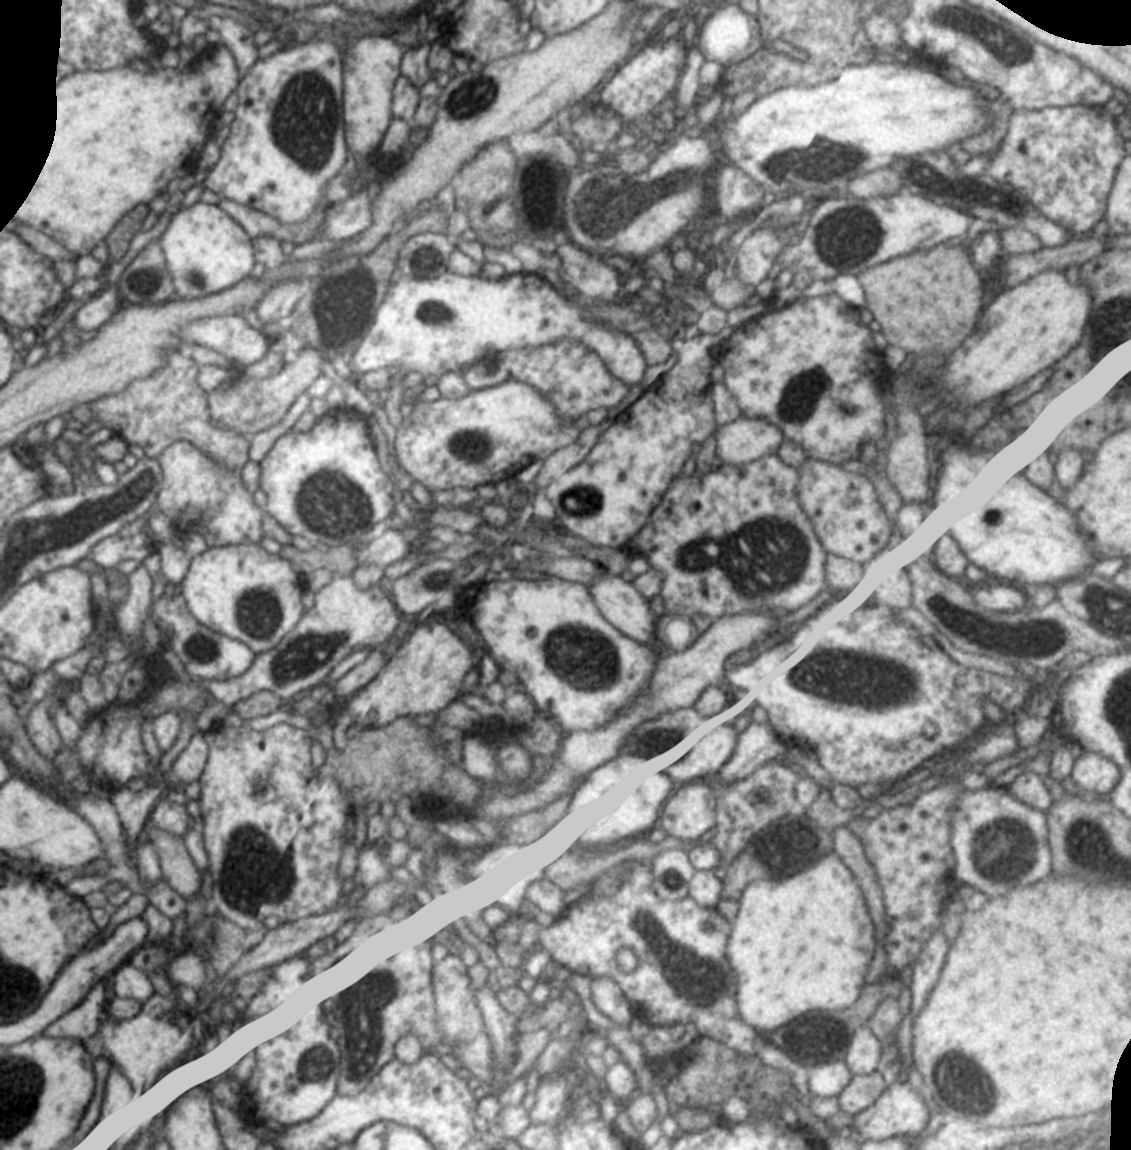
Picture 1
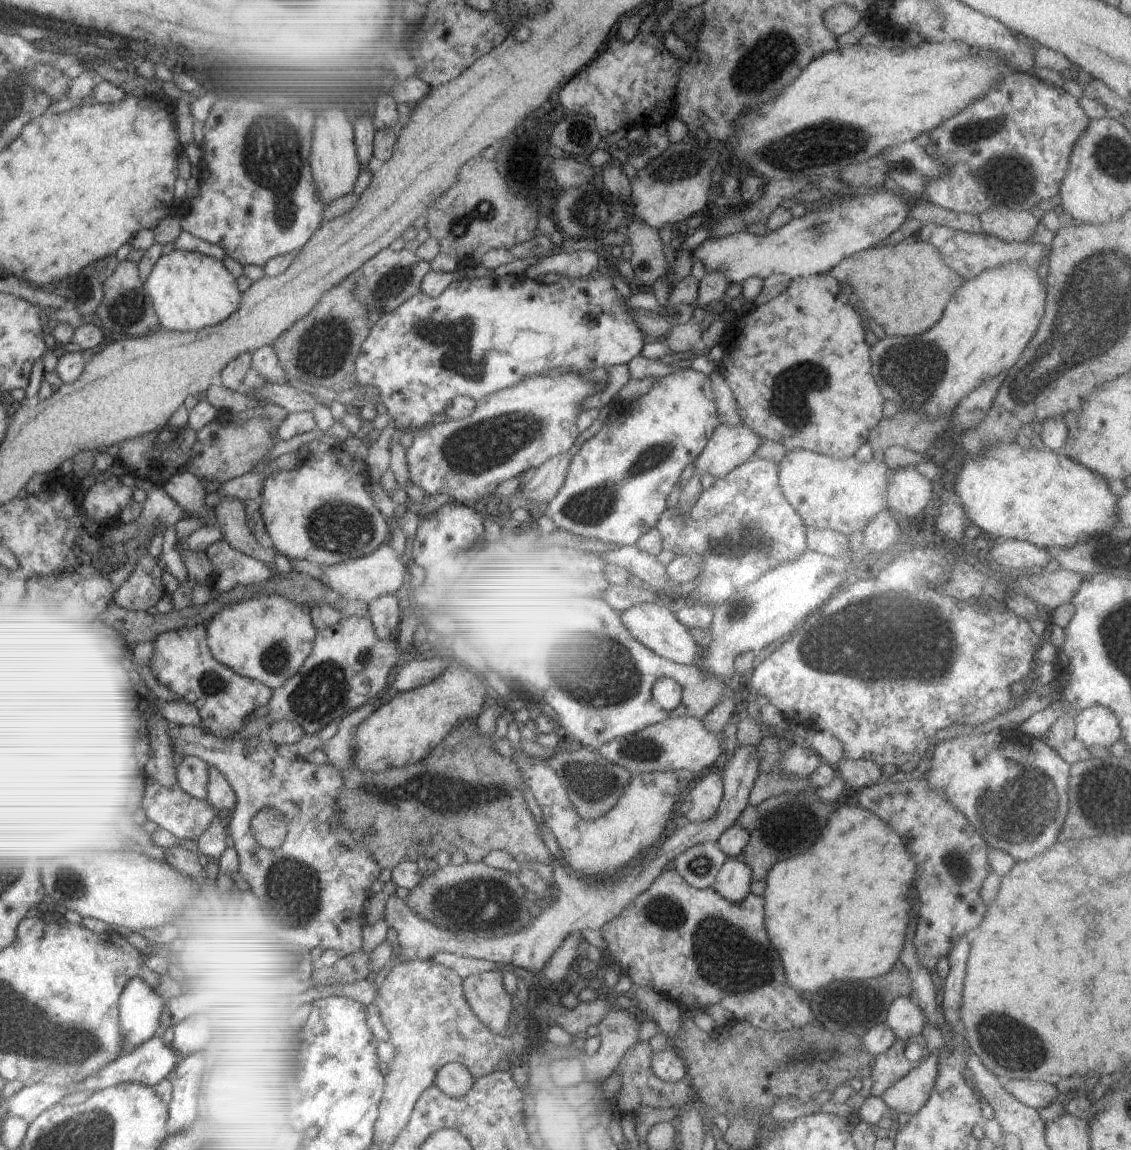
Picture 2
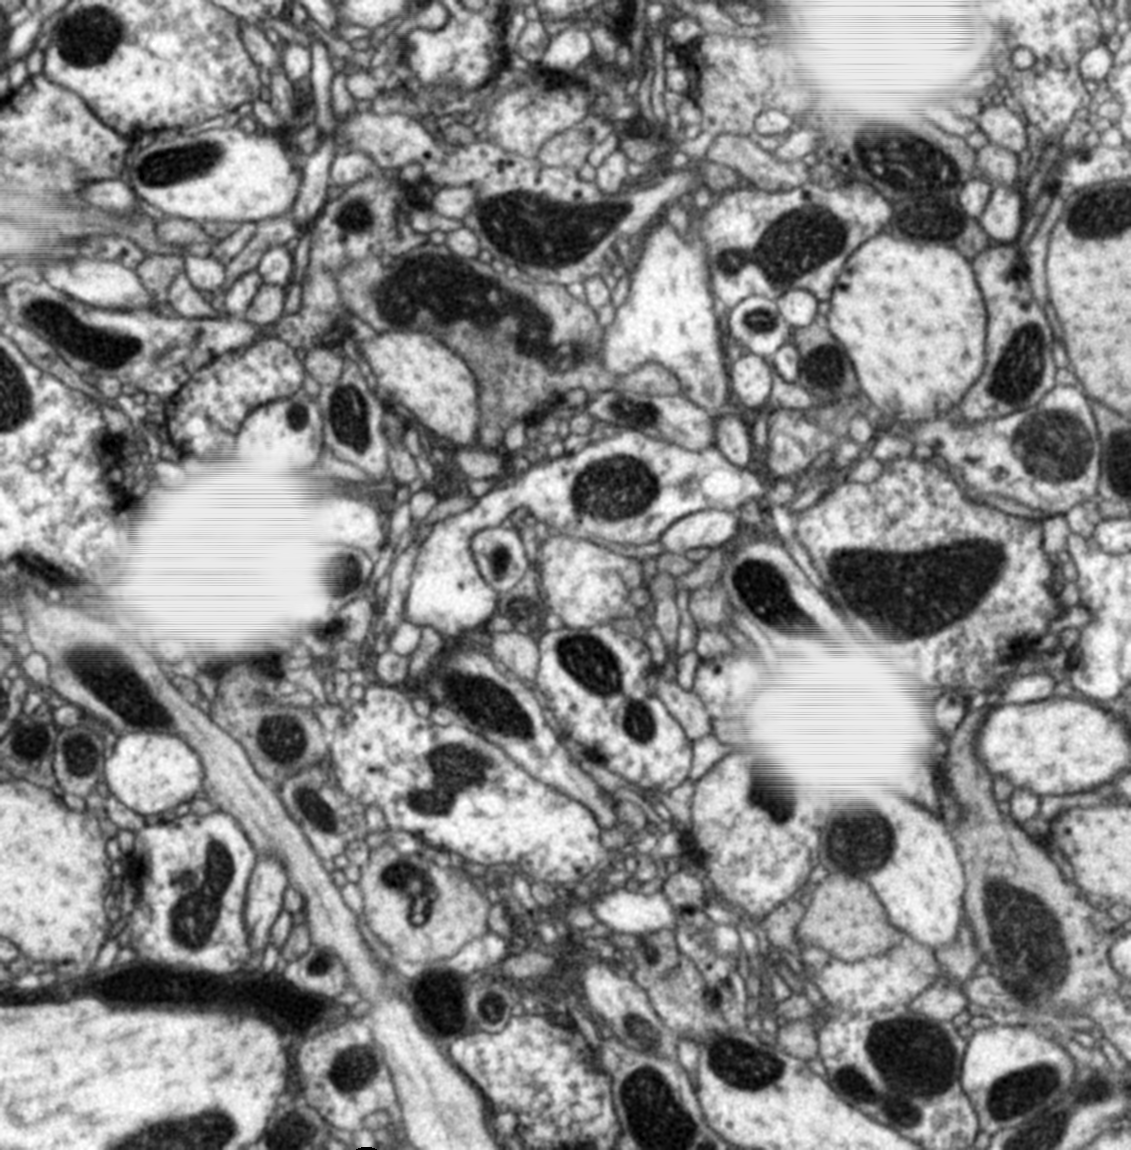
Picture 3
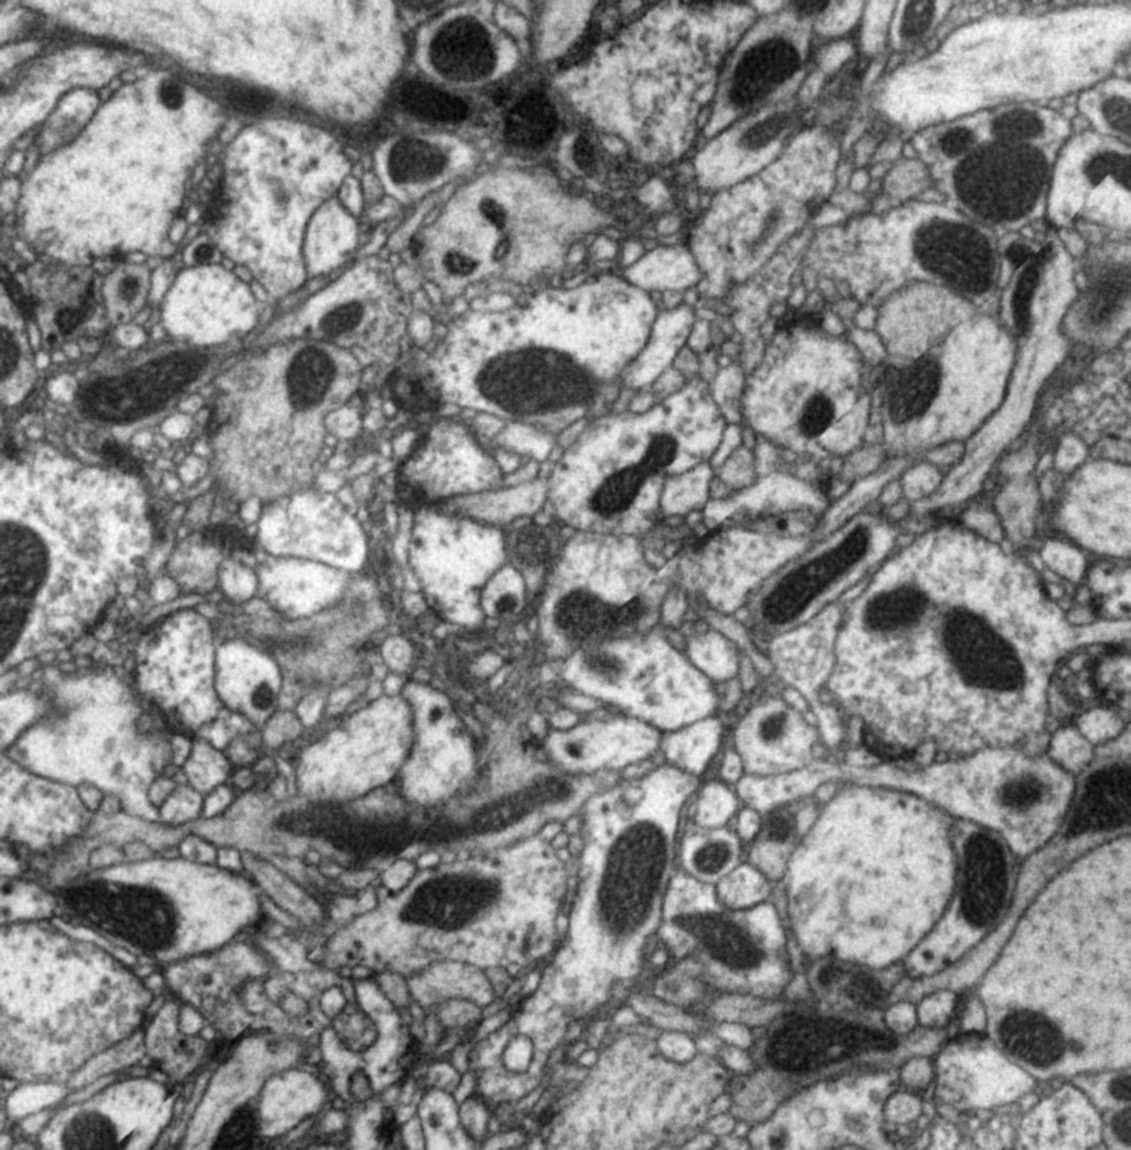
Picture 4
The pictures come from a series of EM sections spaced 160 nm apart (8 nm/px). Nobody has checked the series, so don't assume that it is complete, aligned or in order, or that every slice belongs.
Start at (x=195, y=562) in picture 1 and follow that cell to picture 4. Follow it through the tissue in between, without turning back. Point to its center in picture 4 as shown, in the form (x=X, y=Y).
(x=248, y=679)

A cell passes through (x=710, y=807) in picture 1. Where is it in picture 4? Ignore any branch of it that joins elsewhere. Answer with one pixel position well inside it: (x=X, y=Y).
(x=718, y=803)

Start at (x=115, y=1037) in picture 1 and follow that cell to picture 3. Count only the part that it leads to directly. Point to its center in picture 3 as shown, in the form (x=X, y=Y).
(x=371, y=0)

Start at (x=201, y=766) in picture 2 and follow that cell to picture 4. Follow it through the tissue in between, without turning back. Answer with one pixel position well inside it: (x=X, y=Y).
(x=186, y=804)

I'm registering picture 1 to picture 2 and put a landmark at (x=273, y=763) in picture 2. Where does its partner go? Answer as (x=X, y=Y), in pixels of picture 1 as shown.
(x=242, y=728)

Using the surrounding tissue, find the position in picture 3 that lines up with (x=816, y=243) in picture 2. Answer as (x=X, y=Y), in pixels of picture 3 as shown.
(x=740, y=952)

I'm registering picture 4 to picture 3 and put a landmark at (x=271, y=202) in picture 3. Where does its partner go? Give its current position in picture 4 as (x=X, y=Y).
(x=193, y=885)

